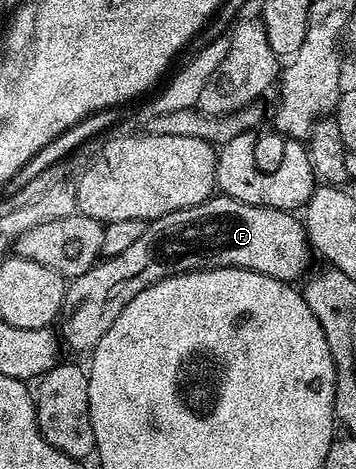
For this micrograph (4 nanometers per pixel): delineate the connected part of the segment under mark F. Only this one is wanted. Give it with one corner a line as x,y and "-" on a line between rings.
213,196
197,206
151,219
145,225
142,236
138,236
126,252
97,261
85,274
71,279
64,291
58,334
67,349
69,346
72,350
91,352
96,349
98,340
110,332
110,324
114,324
122,308
126,308
138,292
161,282
163,278
189,270
233,266
292,284
297,281
295,278
305,277
308,254
308,234
299,217
287,210
242,204
233,198

